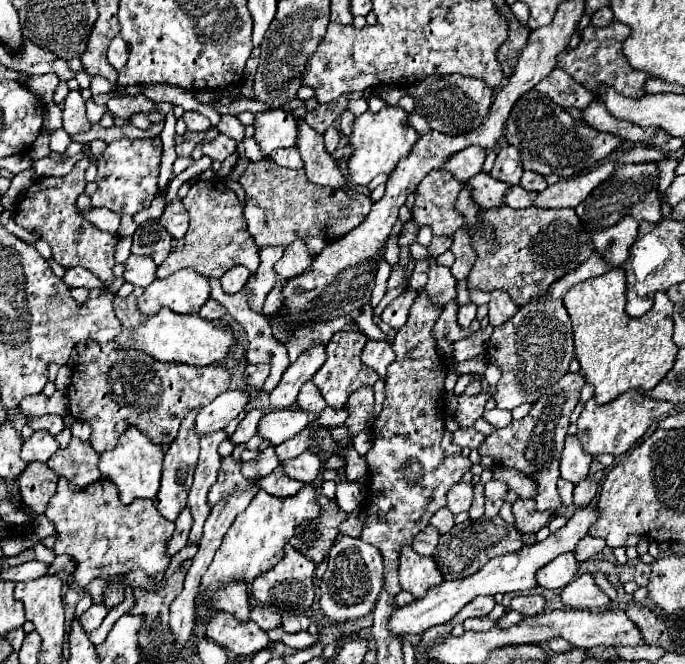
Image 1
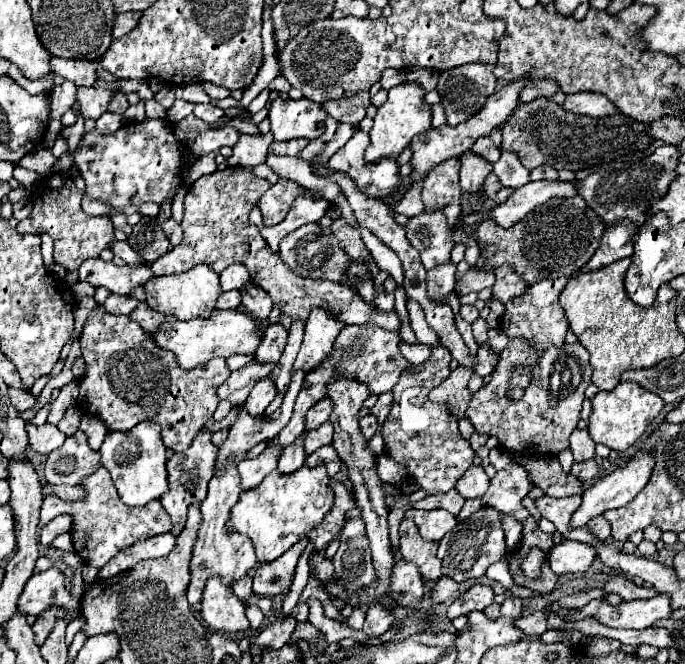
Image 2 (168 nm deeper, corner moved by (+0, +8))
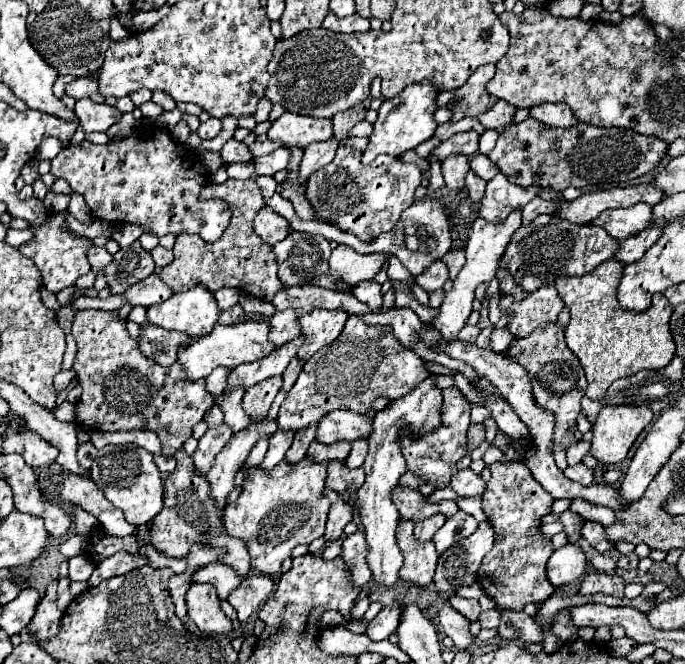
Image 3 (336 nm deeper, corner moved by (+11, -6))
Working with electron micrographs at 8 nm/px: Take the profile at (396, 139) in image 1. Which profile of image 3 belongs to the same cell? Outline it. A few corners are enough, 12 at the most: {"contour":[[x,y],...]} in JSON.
{"contour":[[430,81],[384,101],[362,155],[400,157],[438,127]]}

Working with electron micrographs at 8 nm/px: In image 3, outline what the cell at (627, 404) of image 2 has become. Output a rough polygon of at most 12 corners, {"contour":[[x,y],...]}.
{"contour":[[606,407],[590,453],[606,465],[626,459],[650,407]]}

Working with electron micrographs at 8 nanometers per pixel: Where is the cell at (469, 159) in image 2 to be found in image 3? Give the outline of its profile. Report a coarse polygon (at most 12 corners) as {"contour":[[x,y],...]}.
{"contour":[[450,155],[442,161],[448,189],[462,191],[470,171],[466,155]]}

